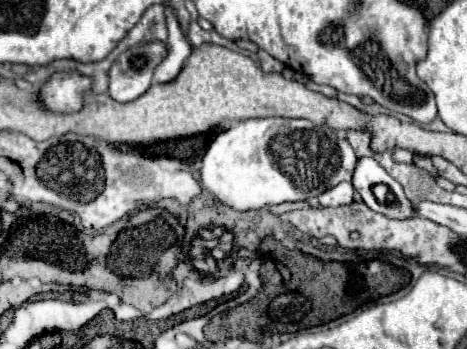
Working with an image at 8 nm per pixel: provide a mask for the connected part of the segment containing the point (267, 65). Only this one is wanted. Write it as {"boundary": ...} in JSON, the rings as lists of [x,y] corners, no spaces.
{"boundary":[[[258,51],[258,57],[260,57],[260,63],[262,63],[262,69],[266,73],[282,73],[284,71],[284,65],[280,61],[276,61],[274,57],[270,57],[268,53],[264,51]]]}

